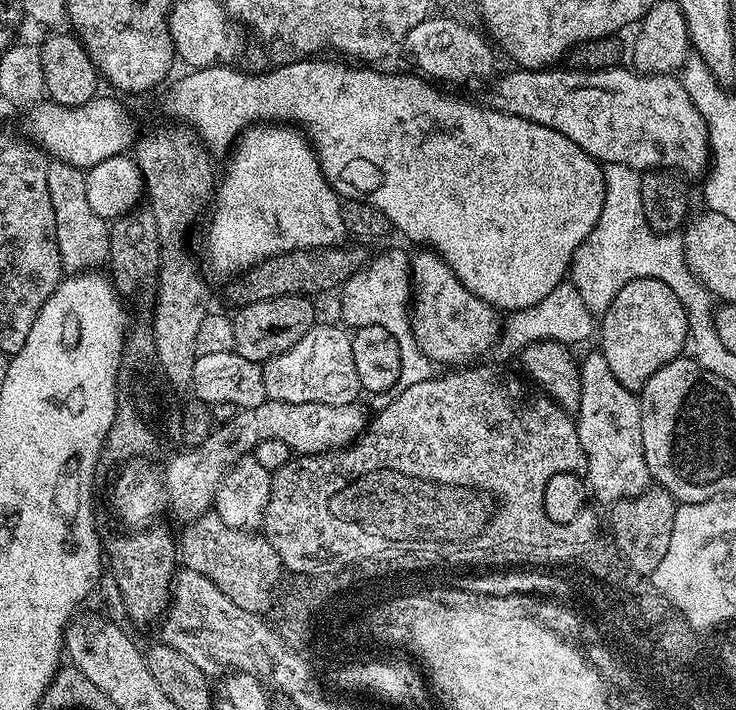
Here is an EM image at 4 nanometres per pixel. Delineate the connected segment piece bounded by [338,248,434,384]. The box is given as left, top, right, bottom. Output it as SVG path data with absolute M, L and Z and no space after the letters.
M392 248L381 256L373 255L367 266L359 268L342 285L338 295L340 295L340 316L349 329L365 328L371 324L382 326L390 330L390 334L400 341L400 367L406 373L407 383L413 384L432 379L434 364L412 339L408 309L410 304L409 268L409 253L404 253L400 248Z

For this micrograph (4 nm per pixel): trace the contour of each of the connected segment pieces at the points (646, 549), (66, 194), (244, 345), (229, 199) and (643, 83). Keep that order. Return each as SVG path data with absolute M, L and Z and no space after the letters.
M650 486L642 494L627 496L616 501L610 508L612 536L616 539L615 550L631 557L633 566L641 572L647 572L659 566L671 544L677 507L678 501L667 490L659 486Z
M61 160L48 165L46 186L50 186L50 206L54 206L54 226L58 238L58 250L63 271L68 274L91 272L108 264L110 250L109 221L94 214L86 195L86 172L78 166L70 166Z
M283 296L282 298L266 298L266 302L245 304L240 313L232 316L234 326L234 351L250 362L260 364L273 360L278 354L290 350L298 338L302 338L318 322L316 308L306 296Z
M261 122L240 135L228 158L224 177L219 177L214 188L212 217L208 220L208 260L214 271L232 278L260 260L303 248L331 248L345 239L341 197L324 179L320 162L303 131L280 122Z
M553 66L506 73L492 92L491 107L497 112L527 118L530 122L538 122L538 126L550 126L550 130L558 130L558 134L570 138L570 142L600 161L601 165L625 164L637 170L675 170L685 177L699 177L709 167L710 149L704 119L675 75L645 76L628 66L597 72L560 70Z

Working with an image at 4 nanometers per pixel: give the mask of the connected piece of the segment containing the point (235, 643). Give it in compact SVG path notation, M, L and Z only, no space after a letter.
M181 567L174 577L168 610L159 625L159 639L178 650L178 654L186 654L186 658L203 672L215 674L227 664L232 672L246 672L250 656L246 658L244 646L254 646L250 644L252 634L264 619L263 615L234 606L234 602L230 602L230 598L226 598L210 578L206 578L206 574Z

